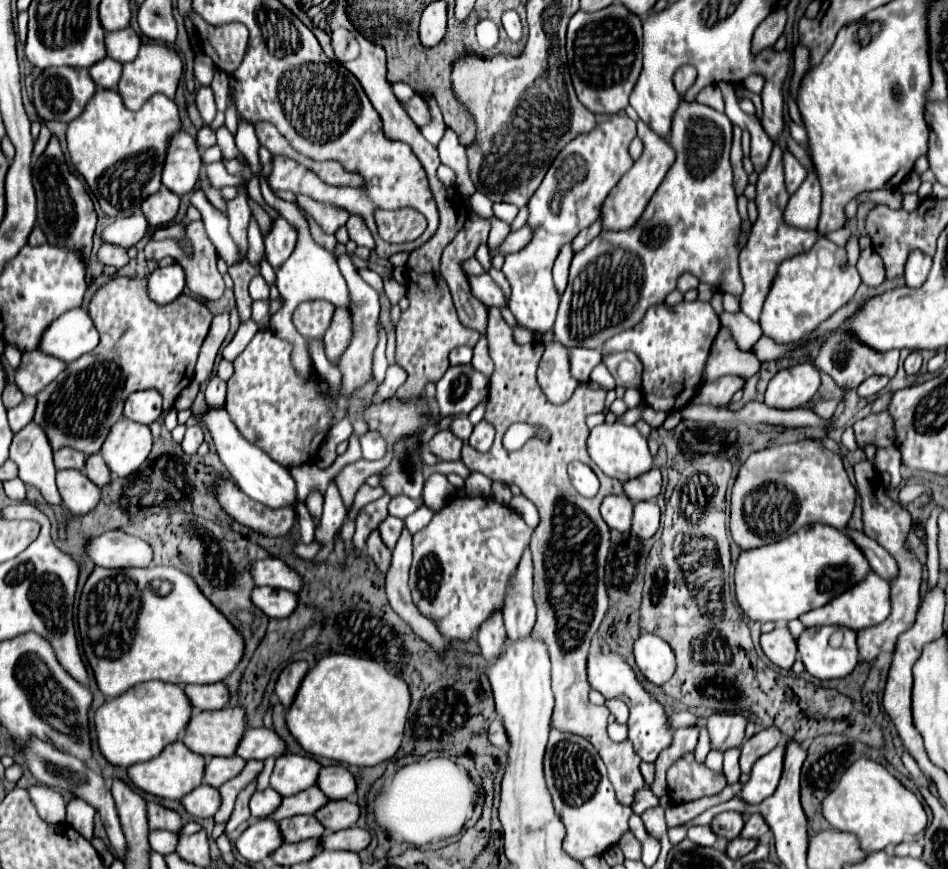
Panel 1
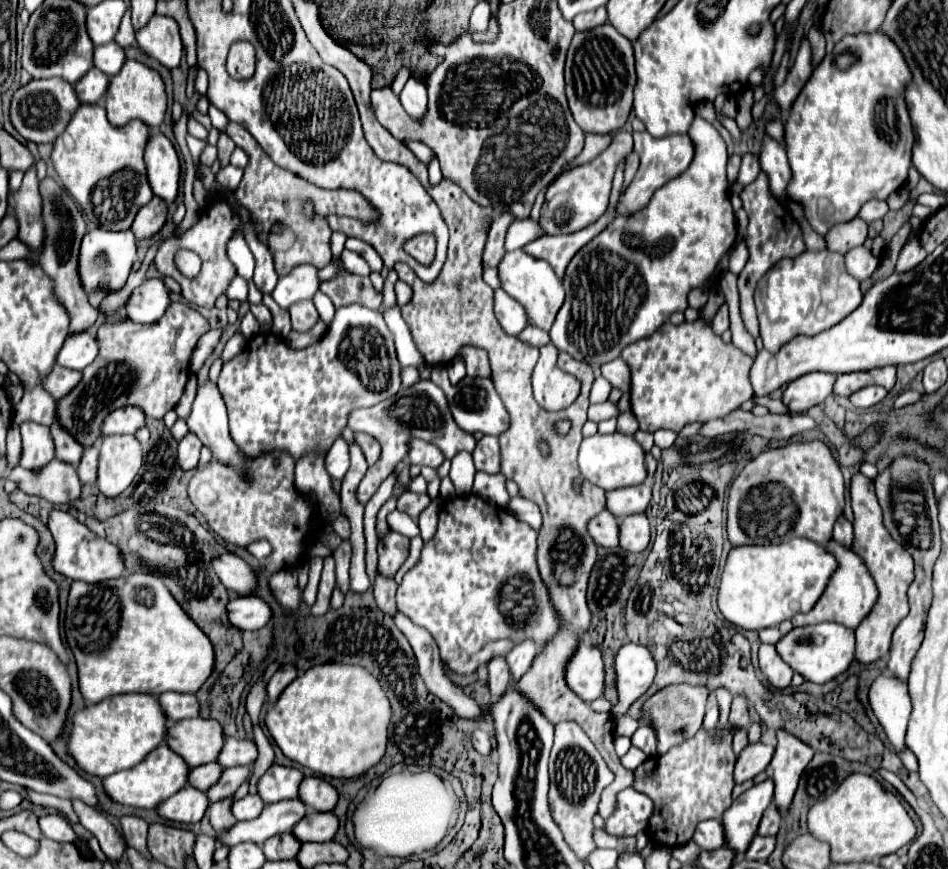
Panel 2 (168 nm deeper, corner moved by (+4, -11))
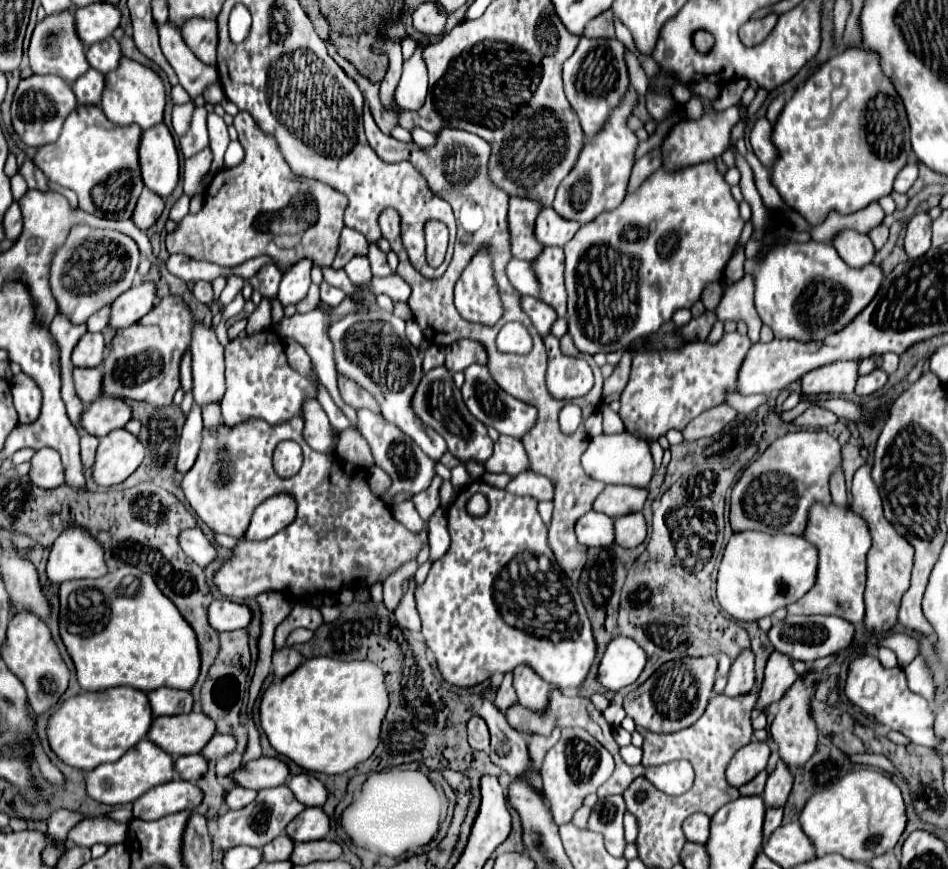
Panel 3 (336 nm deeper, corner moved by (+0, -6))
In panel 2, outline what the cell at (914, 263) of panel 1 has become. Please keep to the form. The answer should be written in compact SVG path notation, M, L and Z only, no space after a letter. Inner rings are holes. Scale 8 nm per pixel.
M912 234L912 236L906 240L906 244L904 244L904 248L902 248L900 256L898 256L896 272L908 272L908 270L916 268L916 264L920 264L926 256L928 256L928 254L924 252L924 248L920 246L920 242L916 240L916 234Z

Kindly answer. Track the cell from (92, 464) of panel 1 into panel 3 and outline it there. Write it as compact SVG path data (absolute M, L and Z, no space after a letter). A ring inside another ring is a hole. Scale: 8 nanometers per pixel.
M82 433L80 435L80 457L82 457L82 465L86 469L90 469L94 465L94 455L96 455L96 447L98 447L98 439L88 435L88 433Z

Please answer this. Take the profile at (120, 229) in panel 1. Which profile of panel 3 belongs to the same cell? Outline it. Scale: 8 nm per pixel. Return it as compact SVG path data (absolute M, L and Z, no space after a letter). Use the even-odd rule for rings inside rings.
M88 225L72 227L66 241L54 251L50 265L50 289L58 311L76 325L86 323L90 315L132 287L136 269L138 245L128 235L112 229L92 229Z

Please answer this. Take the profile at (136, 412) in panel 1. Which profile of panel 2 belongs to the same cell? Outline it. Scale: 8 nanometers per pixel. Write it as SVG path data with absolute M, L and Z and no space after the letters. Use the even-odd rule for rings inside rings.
M124 406L108 414L108 418L102 424L102 434L136 434L144 424L144 410L136 406Z

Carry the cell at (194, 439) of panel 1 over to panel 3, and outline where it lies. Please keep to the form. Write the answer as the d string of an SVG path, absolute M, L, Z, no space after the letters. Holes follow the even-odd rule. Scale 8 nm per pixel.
M194 403L180 435L176 471L186 473L192 467L192 463L196 461L198 447L200 447L200 431L202 431L202 415L200 415L200 407L196 407Z

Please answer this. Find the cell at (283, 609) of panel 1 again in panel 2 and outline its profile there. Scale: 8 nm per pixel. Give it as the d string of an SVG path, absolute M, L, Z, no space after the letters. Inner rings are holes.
M240 596L230 600L228 618L240 630L260 630L270 622L272 610L260 596Z

